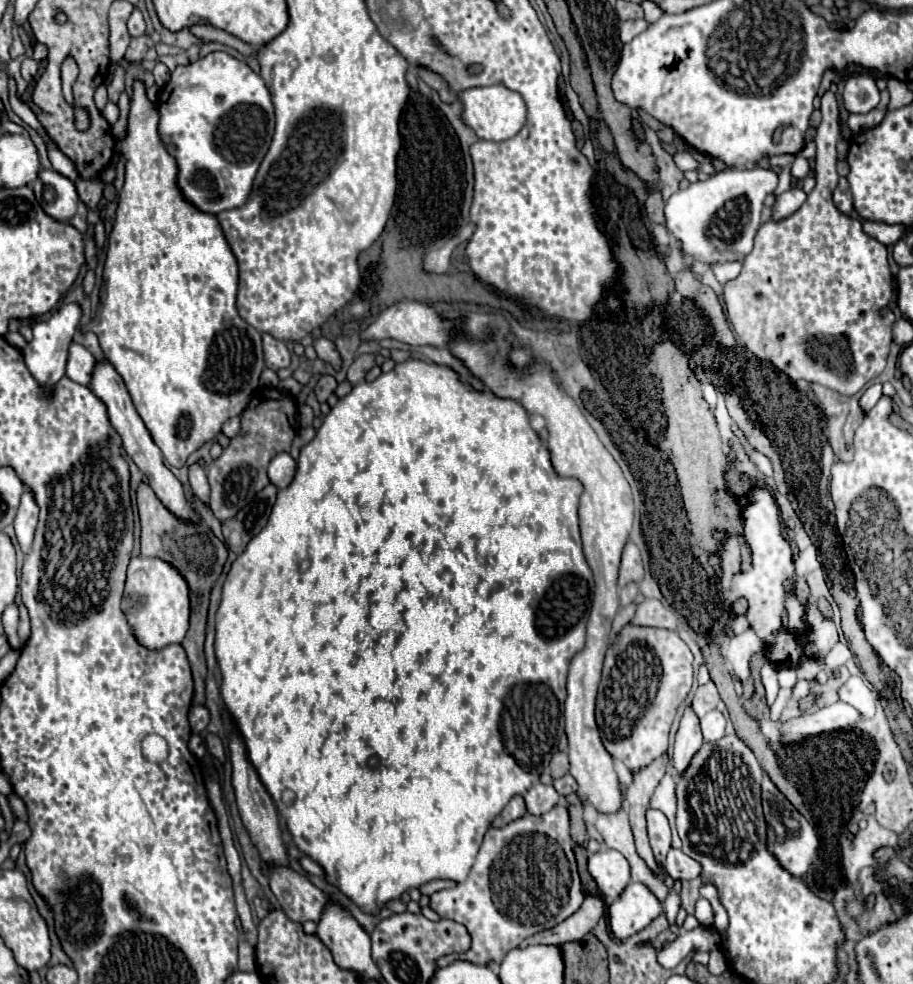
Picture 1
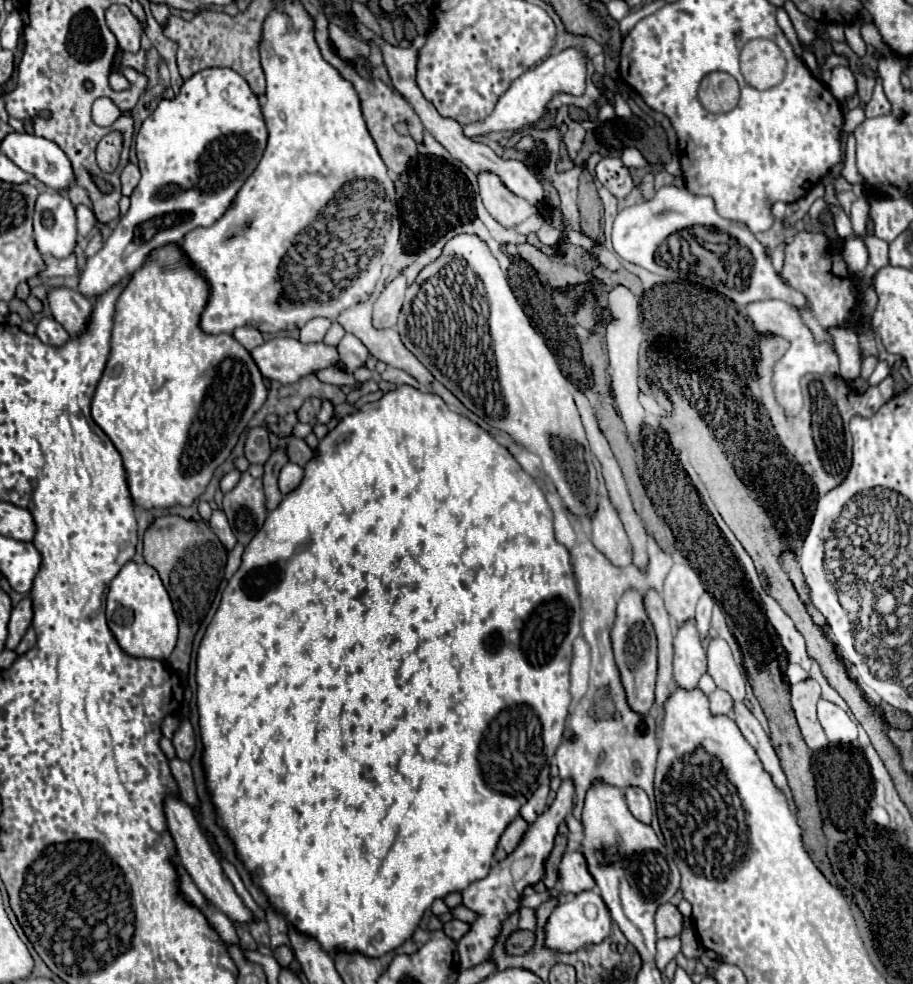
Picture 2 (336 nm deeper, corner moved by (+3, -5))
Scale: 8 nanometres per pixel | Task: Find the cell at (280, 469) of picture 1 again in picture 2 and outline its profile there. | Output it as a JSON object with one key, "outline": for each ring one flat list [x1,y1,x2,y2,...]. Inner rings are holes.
{"outline":[[294,462,284,464,284,466,282,466,282,470,280,470,280,476,278,476,280,492,282,492,282,494,292,492,292,490,300,484,302,476,304,476,304,468,300,468,298,464,294,464]]}

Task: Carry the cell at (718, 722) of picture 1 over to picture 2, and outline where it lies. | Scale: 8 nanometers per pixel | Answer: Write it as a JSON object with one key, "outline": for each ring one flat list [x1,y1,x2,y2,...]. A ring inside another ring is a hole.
{"outline":[[716,690,710,694,710,712,714,716,726,716,730,710,732,710,732,700,728,696,728,692,722,692,722,690]]}

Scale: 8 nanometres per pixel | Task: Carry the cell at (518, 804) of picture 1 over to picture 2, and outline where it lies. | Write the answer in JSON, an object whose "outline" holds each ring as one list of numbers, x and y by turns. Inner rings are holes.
{"outline":[[516,816,516,818,508,824,508,828,504,830,504,834,502,834,500,842,498,842,498,848,496,848,496,860,506,858,506,856,518,846,518,842,522,840,526,828,528,828,528,822,526,822,522,816]]}

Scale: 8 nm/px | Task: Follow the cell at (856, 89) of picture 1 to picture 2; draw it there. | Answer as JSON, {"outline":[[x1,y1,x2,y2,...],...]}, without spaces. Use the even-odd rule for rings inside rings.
{"outline":[[836,66,832,70,832,88,830,92,834,94,836,100,850,100,858,94,858,84,856,84,856,78,854,74,850,72,850,68,844,68,844,66]]}

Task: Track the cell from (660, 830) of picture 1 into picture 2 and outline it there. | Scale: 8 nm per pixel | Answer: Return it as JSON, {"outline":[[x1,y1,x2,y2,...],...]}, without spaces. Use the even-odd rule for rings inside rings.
{"outline":[[628,788,624,796,626,796,626,804,628,804,632,816,644,824,650,824,652,808,650,808,650,800,648,800,646,792,642,788]]}

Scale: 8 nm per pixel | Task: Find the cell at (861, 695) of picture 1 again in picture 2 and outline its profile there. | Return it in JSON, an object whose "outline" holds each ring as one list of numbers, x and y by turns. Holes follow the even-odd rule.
{"outline":[[830,700,818,702,818,718,822,728,828,732,828,738,838,744,854,744,858,740,858,726,850,716]]}

